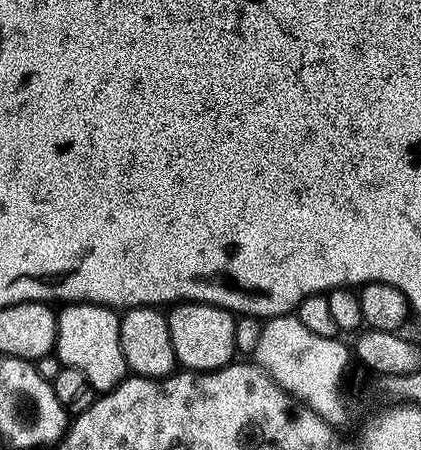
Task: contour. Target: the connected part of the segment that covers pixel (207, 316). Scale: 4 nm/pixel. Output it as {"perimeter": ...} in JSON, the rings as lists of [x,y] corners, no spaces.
{"perimeter":[[[187,300],[179,304],[172,305],[167,312],[169,318],[169,329],[171,330],[171,346],[175,346],[175,358],[182,369],[191,372],[218,372],[220,368],[226,368],[234,363],[238,355],[235,346],[235,326],[237,321],[234,313],[220,308],[214,304],[204,304]]]}

